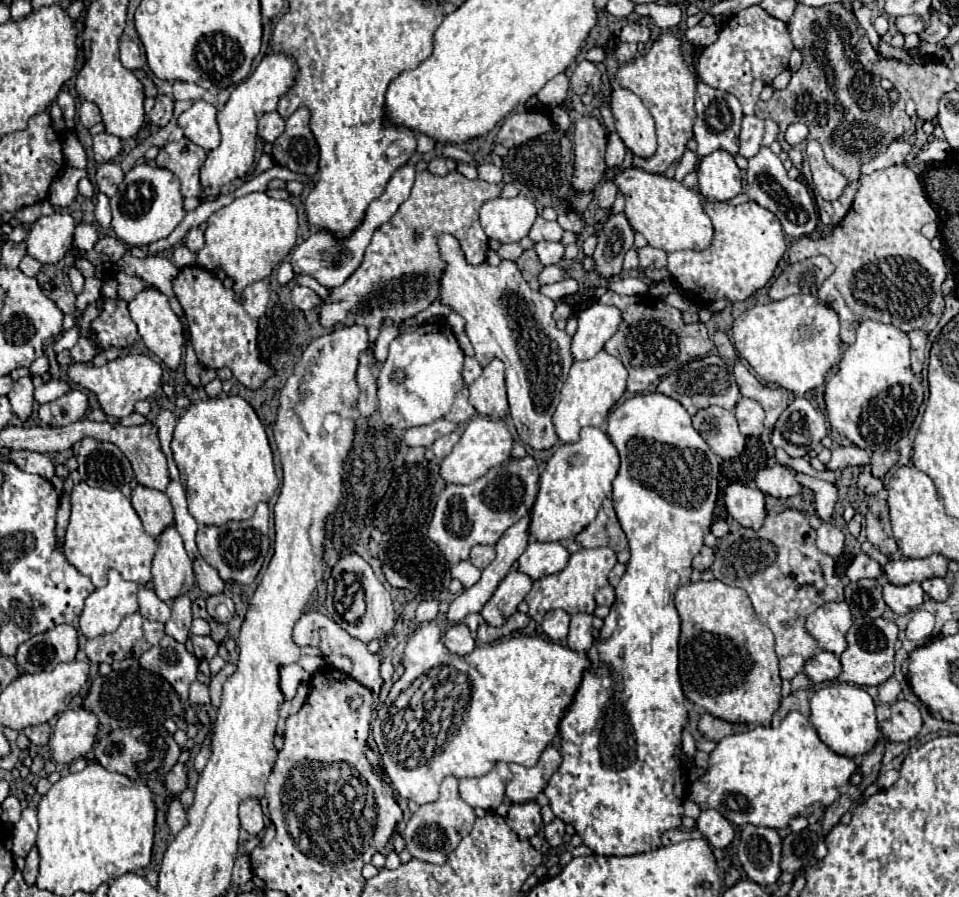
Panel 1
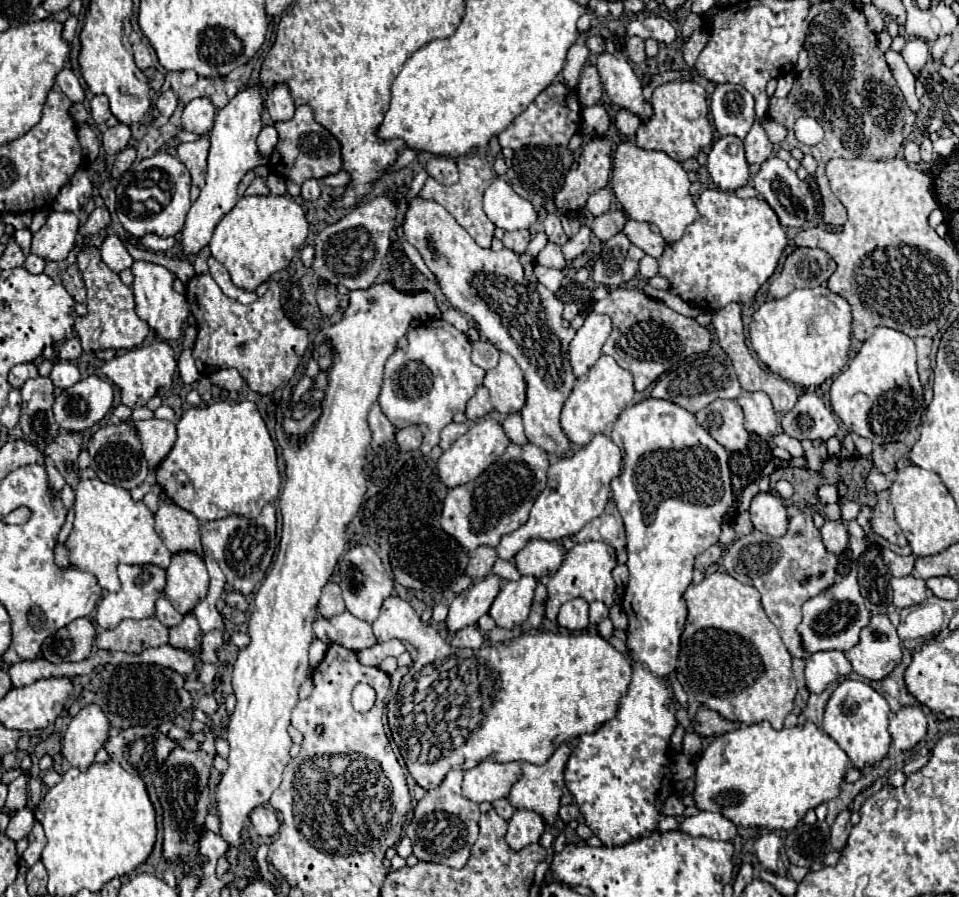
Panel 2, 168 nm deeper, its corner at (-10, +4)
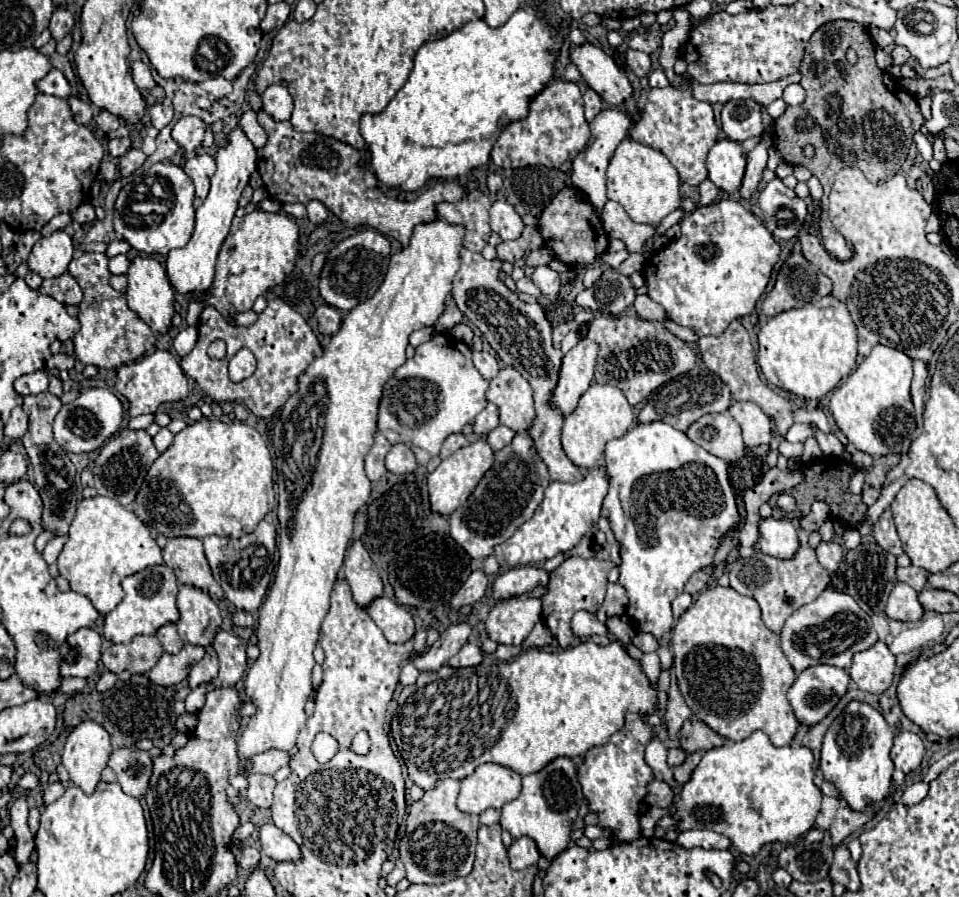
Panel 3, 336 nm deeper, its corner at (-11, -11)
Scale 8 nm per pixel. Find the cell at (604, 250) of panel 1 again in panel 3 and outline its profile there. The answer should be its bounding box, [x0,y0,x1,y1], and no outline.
[576,268,636,314]

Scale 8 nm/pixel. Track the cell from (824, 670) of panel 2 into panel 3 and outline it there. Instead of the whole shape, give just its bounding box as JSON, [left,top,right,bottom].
[788,664,850,726]

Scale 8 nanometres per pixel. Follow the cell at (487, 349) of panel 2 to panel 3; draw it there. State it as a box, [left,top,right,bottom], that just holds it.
[474,350,500,380]

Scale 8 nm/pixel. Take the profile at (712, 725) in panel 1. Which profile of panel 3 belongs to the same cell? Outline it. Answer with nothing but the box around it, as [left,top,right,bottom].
[680,718,726,754]

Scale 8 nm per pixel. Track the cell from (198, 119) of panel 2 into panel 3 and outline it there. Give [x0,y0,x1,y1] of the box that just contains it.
[172,116,206,150]

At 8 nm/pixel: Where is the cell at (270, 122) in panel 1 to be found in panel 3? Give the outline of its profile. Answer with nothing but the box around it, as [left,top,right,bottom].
[262,84,292,120]

